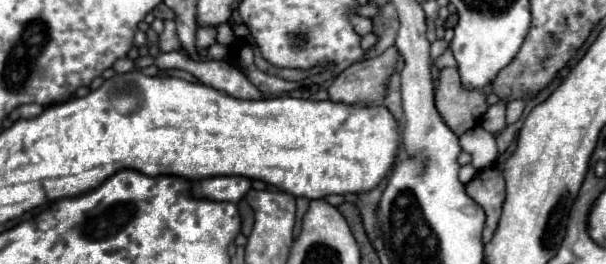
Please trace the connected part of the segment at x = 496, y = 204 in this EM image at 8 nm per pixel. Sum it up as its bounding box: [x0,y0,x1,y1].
[465,144,515,242]

